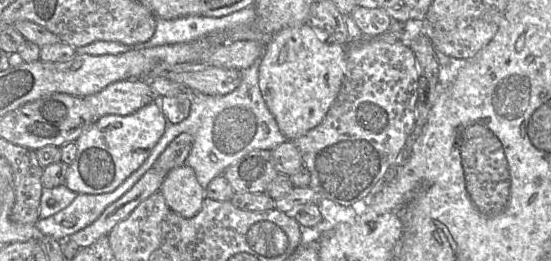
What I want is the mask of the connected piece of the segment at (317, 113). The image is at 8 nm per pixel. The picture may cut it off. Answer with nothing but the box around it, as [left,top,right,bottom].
[258,23,346,141]

